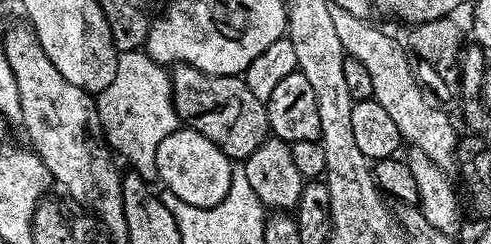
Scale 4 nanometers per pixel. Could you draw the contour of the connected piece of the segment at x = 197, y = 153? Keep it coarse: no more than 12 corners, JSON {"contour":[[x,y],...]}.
{"contour":[[174,129],[158,180],[179,201],[215,209],[233,162],[205,135]]}

